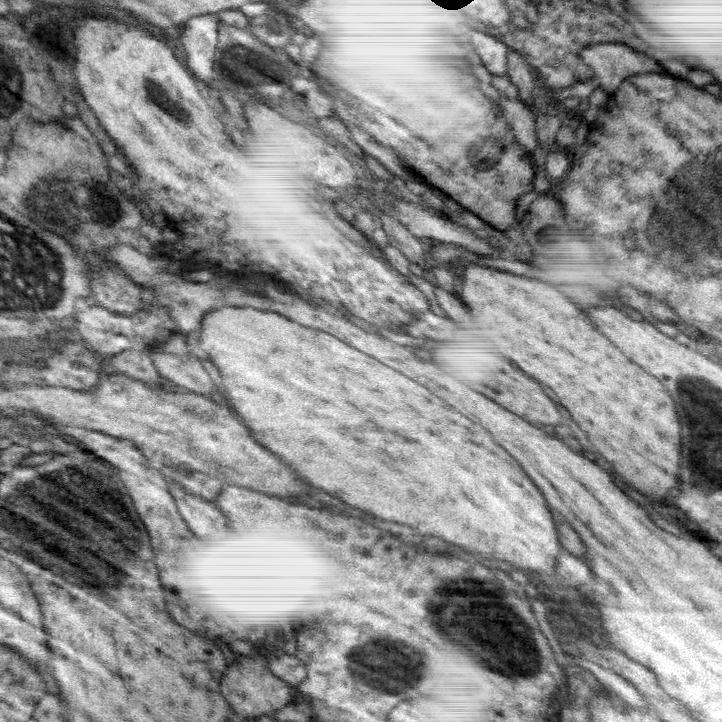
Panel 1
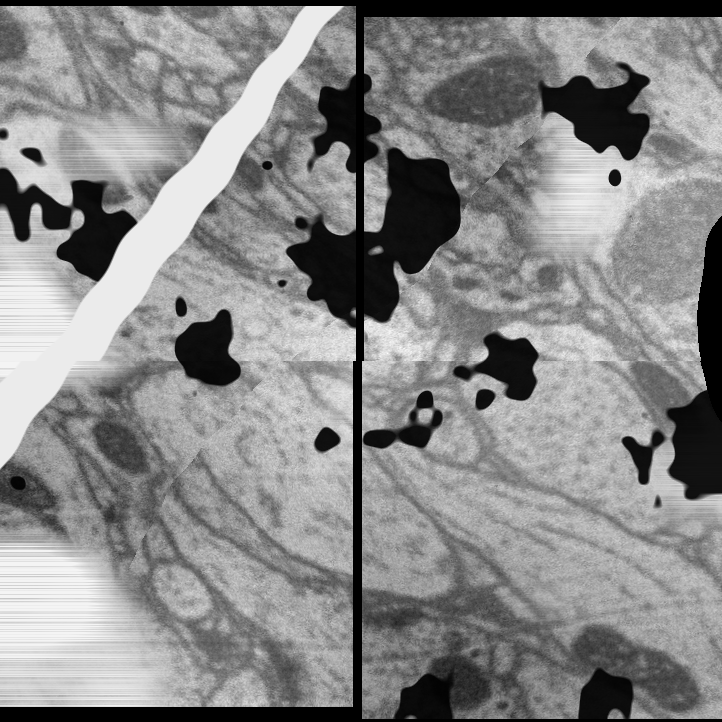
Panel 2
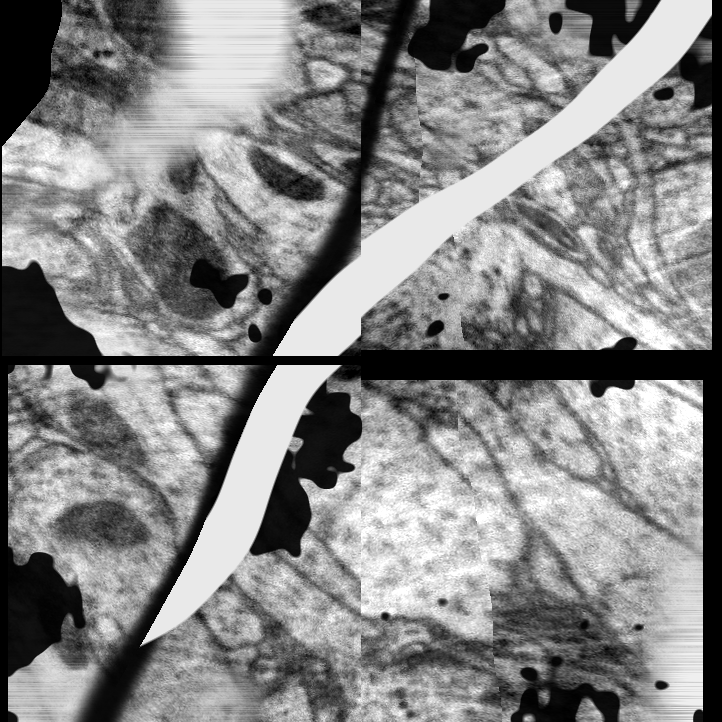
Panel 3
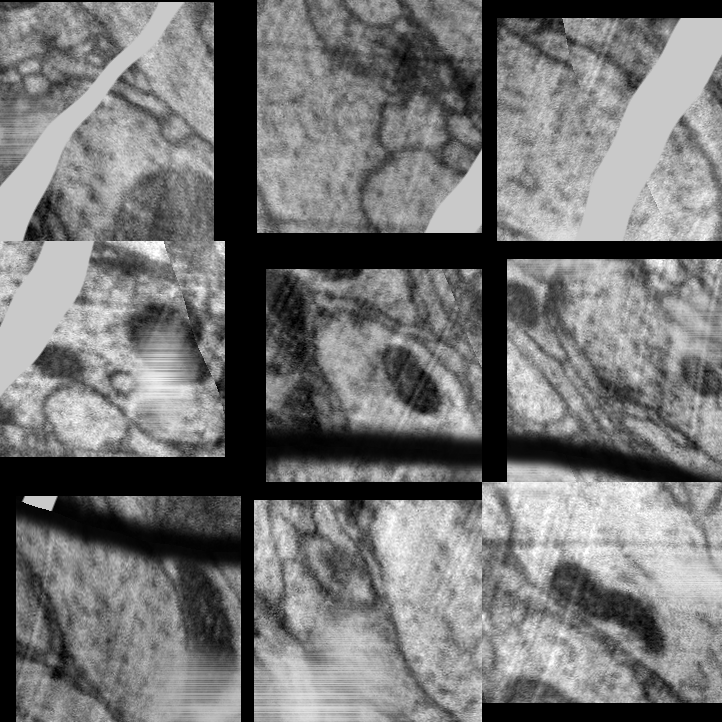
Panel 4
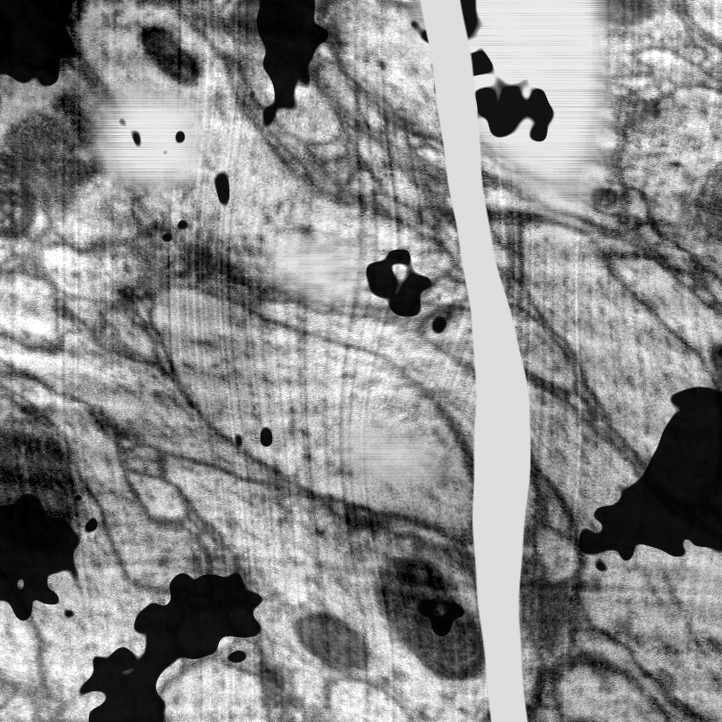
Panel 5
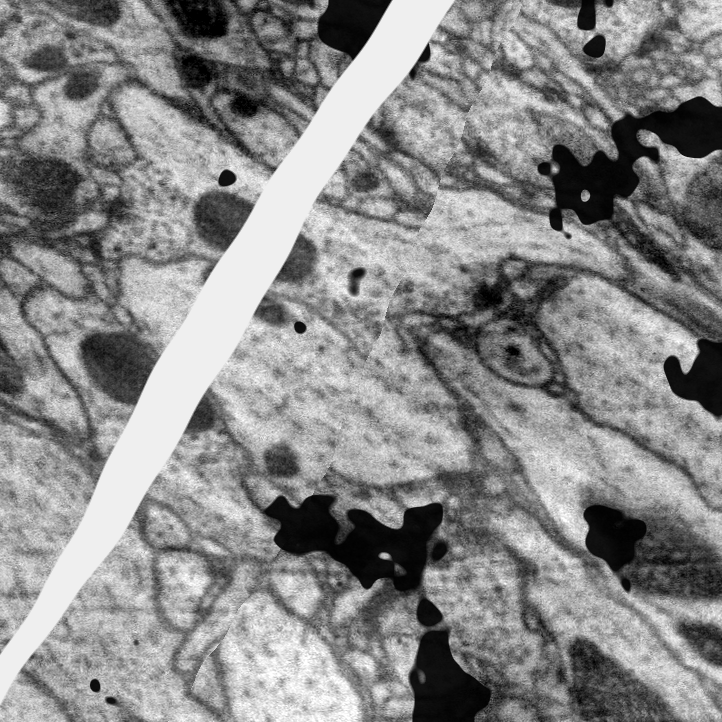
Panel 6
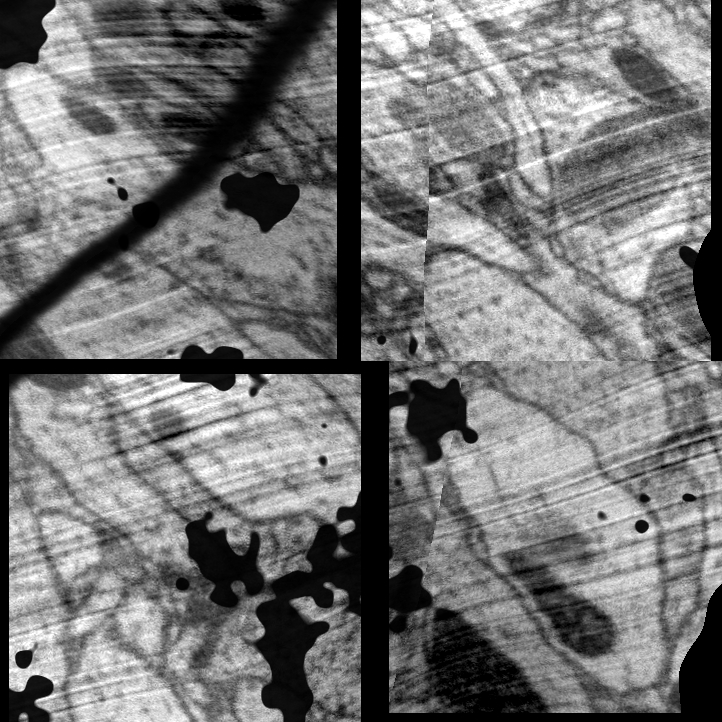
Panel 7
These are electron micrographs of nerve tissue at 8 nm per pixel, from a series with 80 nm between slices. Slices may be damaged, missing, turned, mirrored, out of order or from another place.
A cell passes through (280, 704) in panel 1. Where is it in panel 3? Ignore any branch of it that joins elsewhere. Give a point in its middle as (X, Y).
(292, 709)

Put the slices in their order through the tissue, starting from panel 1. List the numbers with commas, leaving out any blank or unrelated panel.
1, 5, 4, 2, 3, 7, 6

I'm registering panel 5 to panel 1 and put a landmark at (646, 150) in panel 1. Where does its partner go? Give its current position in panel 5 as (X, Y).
(697, 144)

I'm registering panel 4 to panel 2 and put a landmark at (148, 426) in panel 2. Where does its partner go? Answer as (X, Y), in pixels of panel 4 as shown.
(376, 554)

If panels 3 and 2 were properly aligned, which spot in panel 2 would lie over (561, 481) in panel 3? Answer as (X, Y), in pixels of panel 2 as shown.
(439, 472)

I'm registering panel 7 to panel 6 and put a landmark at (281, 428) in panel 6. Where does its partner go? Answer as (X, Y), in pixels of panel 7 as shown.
(164, 387)

